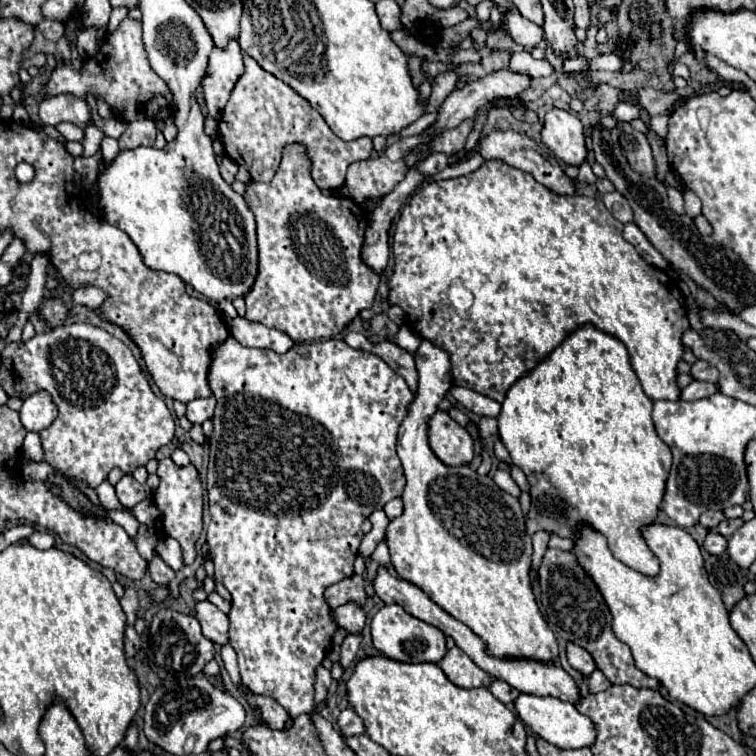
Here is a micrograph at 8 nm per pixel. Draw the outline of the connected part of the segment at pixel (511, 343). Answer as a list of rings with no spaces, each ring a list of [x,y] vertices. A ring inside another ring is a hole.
[[[484,160],[484,164],[476,172],[470,172],[468,176],[450,178],[450,180],[438,180],[438,182],[426,182],[400,208],[400,216],[398,216],[398,222],[394,224],[394,236],[392,236],[394,270],[392,270],[392,276],[388,278],[388,288],[390,288],[388,304],[390,306],[400,306],[404,310],[404,314],[406,314],[404,324],[408,328],[412,328],[424,340],[428,338],[430,342],[436,342],[436,346],[440,346],[442,350],[446,350],[450,354],[452,382],[456,386],[472,388],[472,390],[476,390],[476,392],[480,392],[484,396],[494,398],[496,402],[502,402],[506,390],[520,376],[530,372],[572,330],[576,330],[578,326],[582,326],[586,322],[592,322],[598,330],[604,330],[604,332],[616,336],[626,346],[628,356],[630,356],[630,364],[632,364],[636,376],[640,378],[642,388],[644,388],[644,392],[646,392],[646,396],[650,400],[678,400],[680,398],[680,388],[676,386],[676,364],[678,364],[678,360],[682,358],[682,352],[684,352],[680,336],[688,328],[684,296],[682,296],[678,284],[666,272],[658,270],[656,266],[646,264],[640,258],[640,254],[634,250],[634,246],[628,244],[622,238],[622,230],[624,230],[624,224],[618,222],[608,212],[608,208],[604,206],[604,202],[600,198],[578,196],[578,194],[574,194],[574,196],[558,196],[558,194],[552,194],[540,182],[536,182],[534,176],[524,172],[524,170],[512,168],[512,166],[508,166],[506,162],[500,162],[500,160]],[[452,284],[464,286],[466,290],[472,292],[474,304],[466,312],[460,312],[450,304],[446,292],[448,292],[448,288]]]

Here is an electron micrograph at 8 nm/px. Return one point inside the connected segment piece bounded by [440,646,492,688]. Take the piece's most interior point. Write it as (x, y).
(459, 668)

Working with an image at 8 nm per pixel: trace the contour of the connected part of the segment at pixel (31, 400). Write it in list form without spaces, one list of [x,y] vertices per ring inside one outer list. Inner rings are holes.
[[[38,390],[36,394],[30,394],[20,410],[20,420],[26,430],[40,432],[48,428],[54,418],[58,416],[56,404],[52,402],[52,396],[46,390]]]

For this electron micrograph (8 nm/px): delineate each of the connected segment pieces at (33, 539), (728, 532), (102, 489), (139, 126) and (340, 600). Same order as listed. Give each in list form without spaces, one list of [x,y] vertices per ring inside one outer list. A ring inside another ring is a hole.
[[[34,532],[30,538],[30,544],[32,546],[36,546],[36,548],[40,548],[40,550],[46,550],[46,548],[50,548],[50,546],[54,546],[54,534],[50,534],[50,532]]]
[[[726,518],[724,522],[720,522],[720,526],[716,526],[716,530],[718,530],[722,536],[728,538],[728,536],[732,536],[742,524],[744,524],[742,518],[736,518],[736,520],[728,520],[728,518]]]
[[[104,480],[104,482],[96,488],[96,494],[98,494],[98,498],[100,498],[100,502],[102,502],[104,508],[108,508],[108,510],[120,510],[120,508],[122,508],[122,504],[120,504],[118,498],[116,498],[114,486],[112,486],[108,480]]]
[[[136,120],[126,124],[126,132],[118,138],[120,148],[136,148],[136,146],[154,146],[156,138],[156,128],[152,120]]]
[[[354,574],[352,578],[344,578],[344,580],[328,586],[328,590],[324,592],[324,600],[332,608],[336,608],[348,600],[354,600],[358,606],[364,606],[366,592],[364,592],[364,584],[362,584],[362,576]]]

